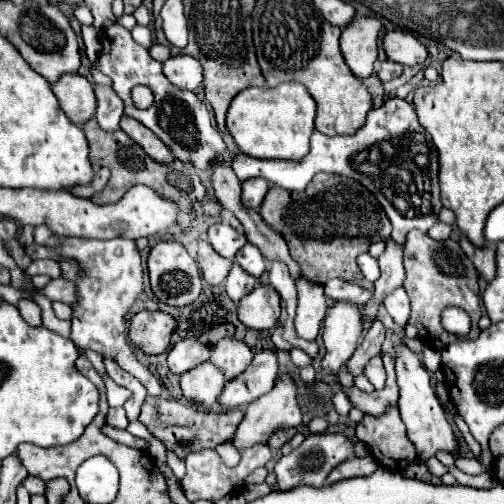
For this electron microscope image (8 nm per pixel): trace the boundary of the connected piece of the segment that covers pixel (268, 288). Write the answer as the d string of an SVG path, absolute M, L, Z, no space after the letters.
M256 285L238 303L238 319L250 329L270 329L280 317L280 295L272 285Z

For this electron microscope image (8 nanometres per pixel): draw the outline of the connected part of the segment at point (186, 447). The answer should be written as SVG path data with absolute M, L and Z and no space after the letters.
M146 397L142 413L140 413L140 423L144 423L148 431L166 445L168 451L174 451L180 459L186 459L188 453L206 447L206 437L232 437L242 417L244 417L242 409L208 413L208 411L198 411L192 405L184 405L176 399Z

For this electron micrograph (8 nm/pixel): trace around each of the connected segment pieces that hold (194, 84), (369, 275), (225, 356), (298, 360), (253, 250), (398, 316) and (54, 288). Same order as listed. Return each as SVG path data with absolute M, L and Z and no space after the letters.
M176 55L164 63L164 75L178 87L196 91L202 83L202 65L190 55Z
M368 253L358 255L356 263L358 263L358 267L360 267L360 271L362 271L364 279L368 279L368 281L372 281L372 283L374 283L374 281L380 277L380 267L378 267L378 261L376 261L374 257L370 257Z
M224 339L218 341L212 349L210 361L224 373L226 381L238 377L252 361L252 351L244 341Z
M293 348L290 351L290 356L291 356L292 362L297 367L302 368L312 364L312 359L299 348Z
M246 243L238 253L236 253L236 259L234 259L246 273L254 275L254 277L260 277L264 271L266 271L266 261L264 261L264 255L260 253L260 249L252 243Z
M402 287L394 289L386 299L384 299L384 307L386 311L390 313L390 317L400 325L404 327L408 323L408 317L410 317L410 299L406 295L406 291Z
M58 277L58 279L52 279L46 287L44 287L44 295L48 299L56 299L56 301L64 301L68 305L74 305L76 301L76 287L72 281L64 279L64 277Z

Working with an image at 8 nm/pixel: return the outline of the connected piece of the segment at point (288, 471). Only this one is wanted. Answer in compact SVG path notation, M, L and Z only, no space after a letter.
M322 433L322 435L308 435L304 443L294 449L290 455L284 455L276 463L276 485L282 491L288 491L298 485L312 485L312 487L322 487L324 479L328 473L344 459L354 455L354 443L346 439L342 433Z

